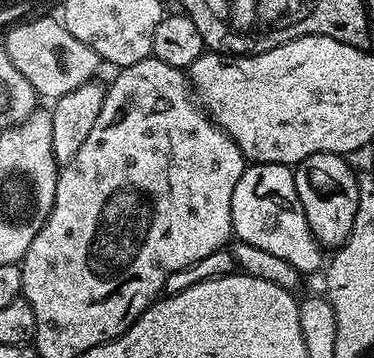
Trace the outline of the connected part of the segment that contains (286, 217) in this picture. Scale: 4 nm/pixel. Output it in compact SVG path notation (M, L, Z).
M249 164L242 179L238 179L238 187L234 187L230 215L233 234L239 240L250 243L250 247L262 247L262 251L270 251L270 255L286 259L286 263L290 263L290 267L294 267L301 275L321 272L326 253L310 231L310 223L306 223L306 211L302 211L296 190L296 175L289 166Z

